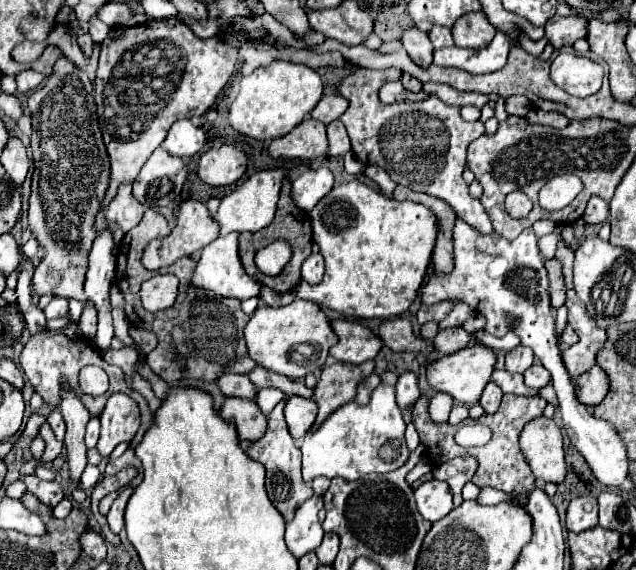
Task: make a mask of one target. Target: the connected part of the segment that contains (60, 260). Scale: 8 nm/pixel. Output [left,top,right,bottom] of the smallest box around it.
[28,57,110,299]

